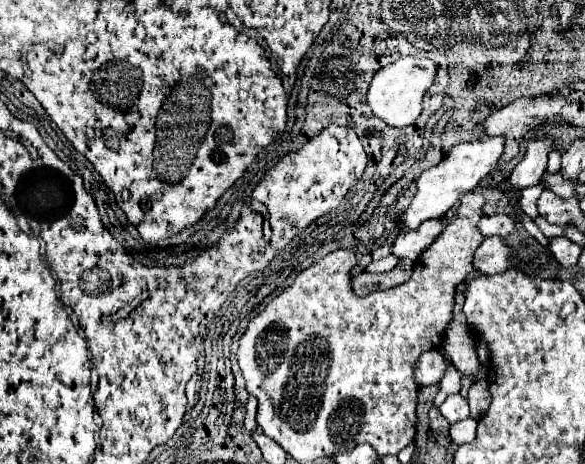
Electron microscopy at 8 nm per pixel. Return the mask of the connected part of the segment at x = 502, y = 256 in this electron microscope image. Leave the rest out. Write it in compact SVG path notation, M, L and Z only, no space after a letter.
M487 237L475 251L475 269L483 275L495 275L511 267L519 267L519 263L511 259L511 247L501 237Z

